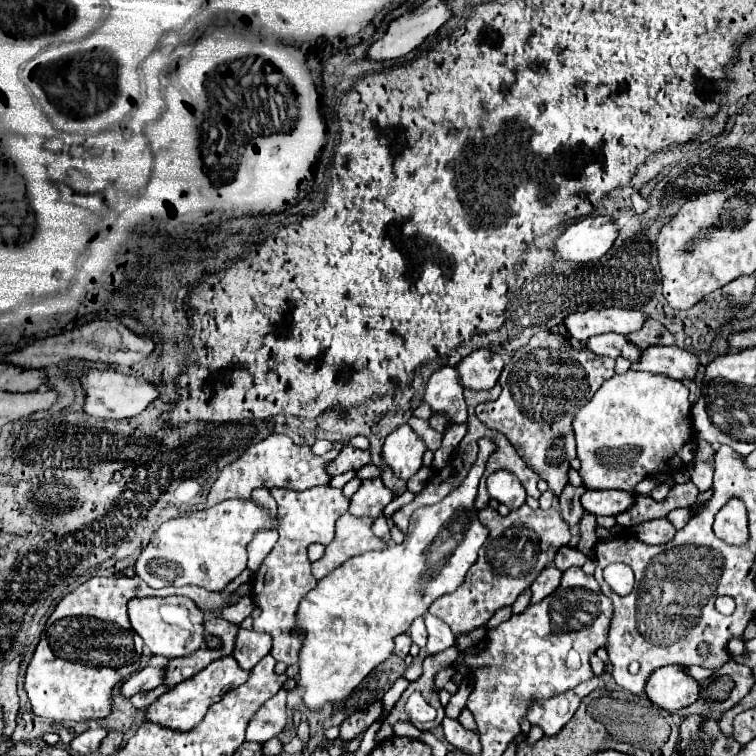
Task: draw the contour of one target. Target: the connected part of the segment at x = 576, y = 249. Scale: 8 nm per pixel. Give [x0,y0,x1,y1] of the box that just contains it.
[554,216,620,262]

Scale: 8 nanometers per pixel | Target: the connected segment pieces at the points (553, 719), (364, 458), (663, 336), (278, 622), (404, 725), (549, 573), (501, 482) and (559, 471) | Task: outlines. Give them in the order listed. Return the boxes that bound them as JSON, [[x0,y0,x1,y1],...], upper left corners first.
[[526,676,604,736],[330,444,370,476],[628,318,676,350],[254,486,350,664],[394,720,420,738],[530,566,562,604],[488,472,526,510],[476,332,614,498]]

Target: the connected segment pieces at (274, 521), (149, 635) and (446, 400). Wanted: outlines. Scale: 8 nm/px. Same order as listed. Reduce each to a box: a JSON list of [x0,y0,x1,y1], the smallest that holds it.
[[134,498,278,592],[128,596,204,658],[424,366,466,422]]

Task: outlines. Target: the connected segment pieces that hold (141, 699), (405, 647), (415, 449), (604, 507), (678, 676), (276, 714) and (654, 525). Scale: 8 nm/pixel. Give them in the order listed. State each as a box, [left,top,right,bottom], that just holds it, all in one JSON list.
[[132,684,170,710],[394,634,412,658],[382,424,428,480],[582,490,636,516],[646,664,700,712],[246,690,286,742],[634,518,676,544]]

